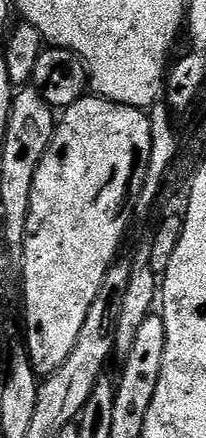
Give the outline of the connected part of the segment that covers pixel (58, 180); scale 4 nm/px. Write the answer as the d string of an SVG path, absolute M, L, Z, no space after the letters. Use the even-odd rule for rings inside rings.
M93 93L73 103L61 112L54 139L40 161L32 185L31 207L27 215L26 239L23 241L22 254L22 291L26 294L26 342L24 348L34 364L34 370L42 377L49 377L62 368L72 353L76 341L80 337L80 329L84 329L84 321L88 317L88 309L92 309L92 301L96 301L96 293L102 288L106 275L119 258L118 250L126 239L126 230L130 227L130 219L135 218L134 204L142 191L142 182L148 169L148 157L152 153L152 125L149 114L141 107L129 107L123 103L113 103L110 99L101 98Z

